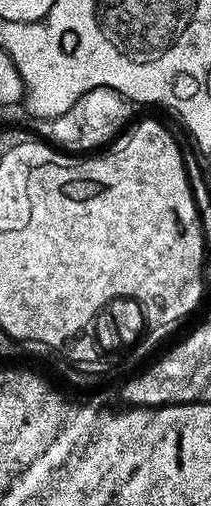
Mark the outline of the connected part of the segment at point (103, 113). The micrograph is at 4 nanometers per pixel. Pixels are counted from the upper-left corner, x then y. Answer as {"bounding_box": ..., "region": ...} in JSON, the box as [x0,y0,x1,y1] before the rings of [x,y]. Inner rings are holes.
{"bounding_box":[32,87,139,154],"region":[[[97,87],[87,91],[85,95],[65,110],[63,115],[53,119],[34,119],[32,121],[34,132],[40,139],[55,145],[77,148],[85,154],[102,149],[111,141],[121,128],[139,111],[134,101],[124,98],[119,92],[107,87]]]}

